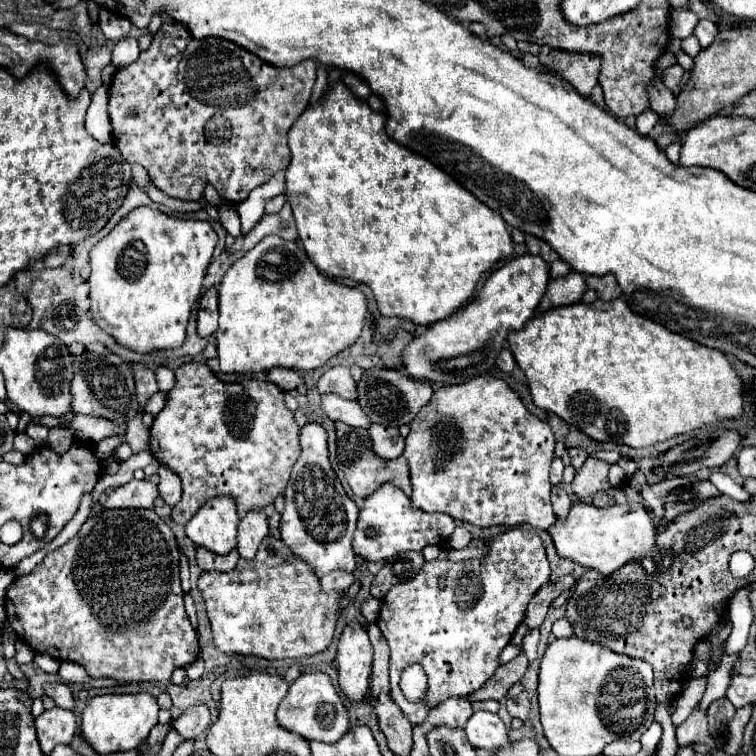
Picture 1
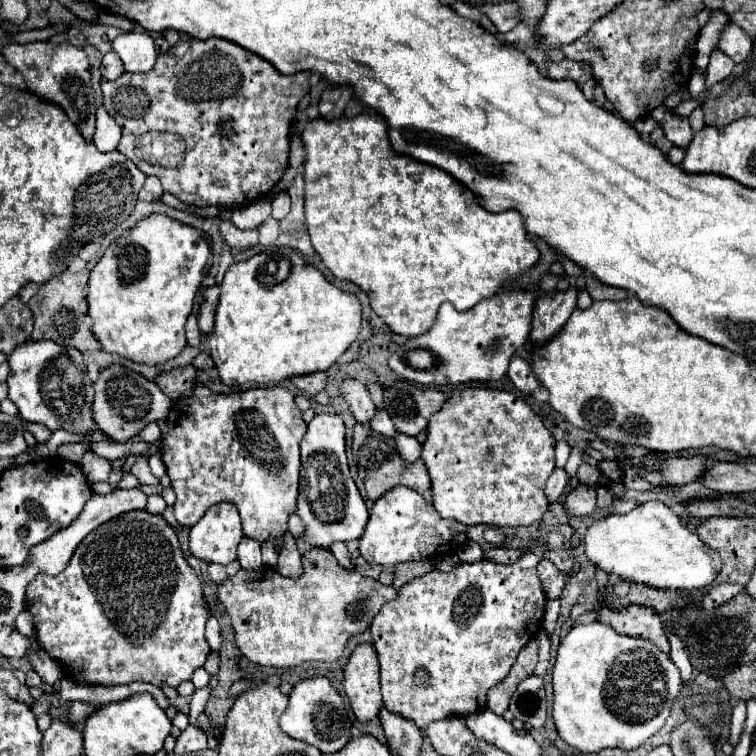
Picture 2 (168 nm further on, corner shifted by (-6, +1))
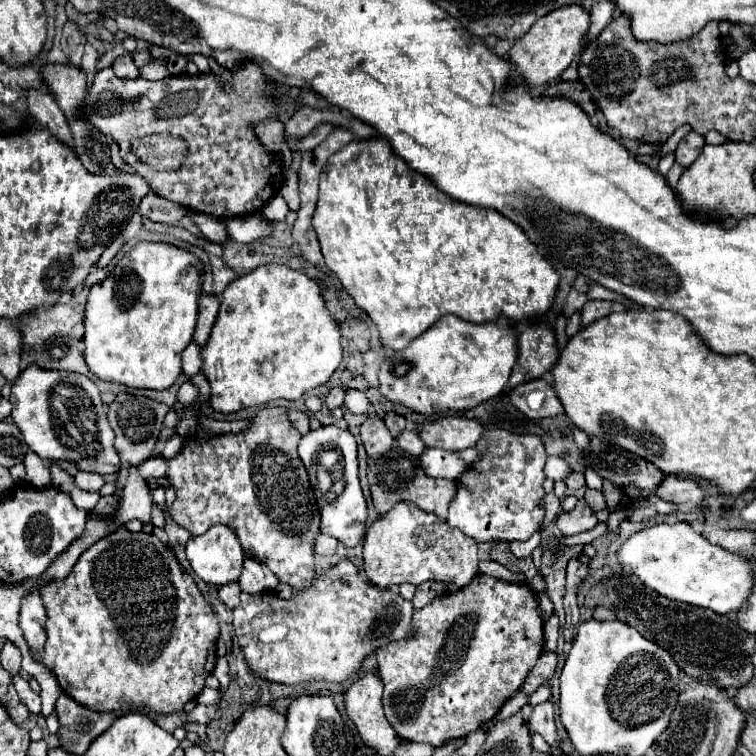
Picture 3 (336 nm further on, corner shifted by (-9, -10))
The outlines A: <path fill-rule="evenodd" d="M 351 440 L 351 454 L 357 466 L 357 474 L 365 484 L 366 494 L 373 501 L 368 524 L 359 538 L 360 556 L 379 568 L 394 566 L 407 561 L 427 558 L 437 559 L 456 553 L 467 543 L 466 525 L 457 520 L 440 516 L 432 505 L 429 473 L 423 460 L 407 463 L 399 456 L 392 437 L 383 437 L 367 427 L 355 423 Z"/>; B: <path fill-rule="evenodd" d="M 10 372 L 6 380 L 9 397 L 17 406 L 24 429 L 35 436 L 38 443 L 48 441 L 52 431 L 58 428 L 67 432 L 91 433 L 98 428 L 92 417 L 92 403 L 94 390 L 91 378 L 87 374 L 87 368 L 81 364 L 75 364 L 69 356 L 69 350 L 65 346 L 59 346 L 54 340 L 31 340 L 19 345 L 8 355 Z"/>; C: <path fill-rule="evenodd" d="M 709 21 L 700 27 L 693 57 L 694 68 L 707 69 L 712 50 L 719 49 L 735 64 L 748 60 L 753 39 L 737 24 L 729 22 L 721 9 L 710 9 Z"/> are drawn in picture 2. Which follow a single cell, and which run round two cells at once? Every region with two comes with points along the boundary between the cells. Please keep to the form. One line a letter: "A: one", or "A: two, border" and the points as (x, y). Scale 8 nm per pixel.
A: two, border (373, 501), (390, 487), (401, 484), (414, 489), (431, 503)
B: two, border (22, 420), (42, 423), (51, 431)
C: two, border (728, 21), (718, 34), (717, 48)

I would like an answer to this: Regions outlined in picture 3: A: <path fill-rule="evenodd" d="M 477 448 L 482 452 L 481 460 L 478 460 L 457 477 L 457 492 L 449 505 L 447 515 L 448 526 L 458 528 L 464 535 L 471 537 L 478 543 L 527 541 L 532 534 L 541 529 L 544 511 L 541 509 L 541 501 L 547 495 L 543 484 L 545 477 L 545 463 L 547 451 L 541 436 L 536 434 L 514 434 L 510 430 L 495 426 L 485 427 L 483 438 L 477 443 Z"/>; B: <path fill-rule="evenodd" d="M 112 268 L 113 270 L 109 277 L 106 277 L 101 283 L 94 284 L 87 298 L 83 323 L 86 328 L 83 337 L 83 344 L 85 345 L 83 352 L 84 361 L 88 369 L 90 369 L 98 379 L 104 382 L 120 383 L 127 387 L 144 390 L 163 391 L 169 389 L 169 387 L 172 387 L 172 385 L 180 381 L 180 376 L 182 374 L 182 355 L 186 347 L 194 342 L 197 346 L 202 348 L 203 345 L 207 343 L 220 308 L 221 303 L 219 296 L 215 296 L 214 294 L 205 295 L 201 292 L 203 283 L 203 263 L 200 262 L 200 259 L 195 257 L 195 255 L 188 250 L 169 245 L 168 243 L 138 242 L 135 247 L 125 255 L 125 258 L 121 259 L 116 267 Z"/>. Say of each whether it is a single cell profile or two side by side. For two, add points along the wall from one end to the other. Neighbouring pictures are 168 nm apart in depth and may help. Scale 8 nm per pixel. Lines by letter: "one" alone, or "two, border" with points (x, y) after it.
A: one
B: two, border (202, 293), (197, 303), (196, 321), (192, 335), (193, 341)

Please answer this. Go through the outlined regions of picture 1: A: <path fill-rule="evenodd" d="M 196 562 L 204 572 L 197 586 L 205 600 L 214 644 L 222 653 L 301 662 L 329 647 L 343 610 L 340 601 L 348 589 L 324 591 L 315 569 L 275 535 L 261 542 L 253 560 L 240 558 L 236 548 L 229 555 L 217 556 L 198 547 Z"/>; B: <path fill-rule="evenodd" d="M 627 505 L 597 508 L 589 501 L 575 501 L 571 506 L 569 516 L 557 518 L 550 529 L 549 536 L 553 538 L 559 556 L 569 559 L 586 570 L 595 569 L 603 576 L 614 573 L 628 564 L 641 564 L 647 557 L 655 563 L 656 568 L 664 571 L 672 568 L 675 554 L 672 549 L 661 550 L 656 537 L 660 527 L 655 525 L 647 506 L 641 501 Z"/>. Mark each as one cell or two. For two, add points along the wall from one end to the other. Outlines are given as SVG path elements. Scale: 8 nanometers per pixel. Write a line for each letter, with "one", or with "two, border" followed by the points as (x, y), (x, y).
A: two, border (239, 557), (236, 564), (228, 571), (204, 572)
B: one

